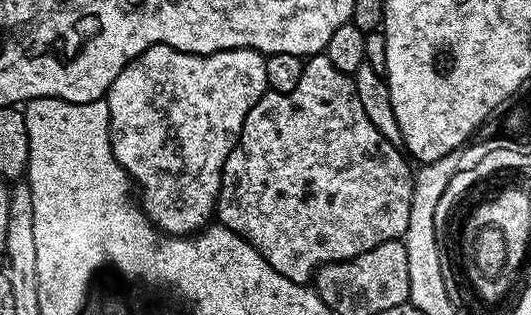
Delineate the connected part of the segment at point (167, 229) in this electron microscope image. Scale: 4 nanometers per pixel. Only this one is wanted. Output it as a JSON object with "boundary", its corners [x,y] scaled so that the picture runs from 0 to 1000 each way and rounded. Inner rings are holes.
{"boundary":[[[296,137],[279,156],[271,156],[271,168],[264,168],[264,181],[256,181],[247,200],[237,200],[234,219],[226,219],[218,257],[211,257],[211,270],[202,283],[196,305],[203,333],[203,359],[207,362],[207,457],[211,460],[211,486],[218,498],[222,521],[237,540],[247,584],[256,597],[256,619],[264,635],[269,676],[281,689],[284,708],[299,733],[322,752],[358,752],[382,730],[405,692],[411,616],[418,584],[422,511],[429,511],[437,473],[446,460],[467,359],[482,333],[482,321],[490,321],[490,308],[501,298],[505,286],[501,248],[497,244],[499,203],[501,190],[493,165],[473,162],[467,149],[437,156],[435,162],[409,162],[397,175],[363,175],[352,162],[341,162],[307,137]]]}

